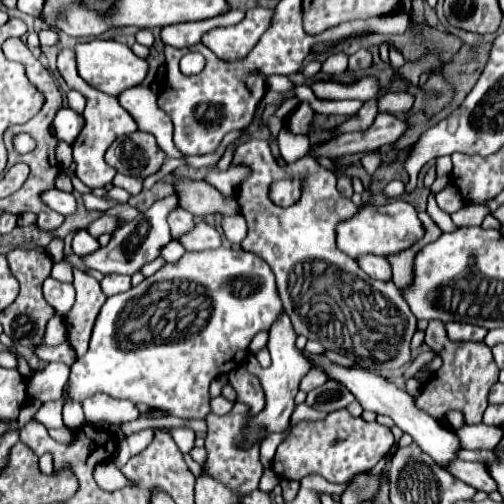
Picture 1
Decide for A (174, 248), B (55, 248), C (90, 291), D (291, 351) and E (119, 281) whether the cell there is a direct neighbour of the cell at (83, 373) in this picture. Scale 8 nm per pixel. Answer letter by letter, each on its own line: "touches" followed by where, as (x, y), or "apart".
A: touches (175, 260)
B: apart
C: touches (91, 330)
D: touches (275, 320)
E: touches (119, 292)

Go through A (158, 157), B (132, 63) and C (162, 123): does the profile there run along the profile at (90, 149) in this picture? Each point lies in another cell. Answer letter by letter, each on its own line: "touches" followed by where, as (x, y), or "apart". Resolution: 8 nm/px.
A: touches (110, 145)
B: touches (88, 82)
C: touches (128, 112)

